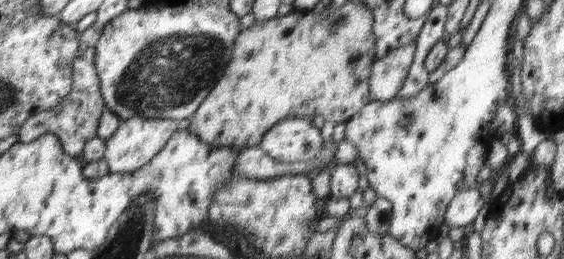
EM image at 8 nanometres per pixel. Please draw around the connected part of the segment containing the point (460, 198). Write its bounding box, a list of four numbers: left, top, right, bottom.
[444,186,485,227]

